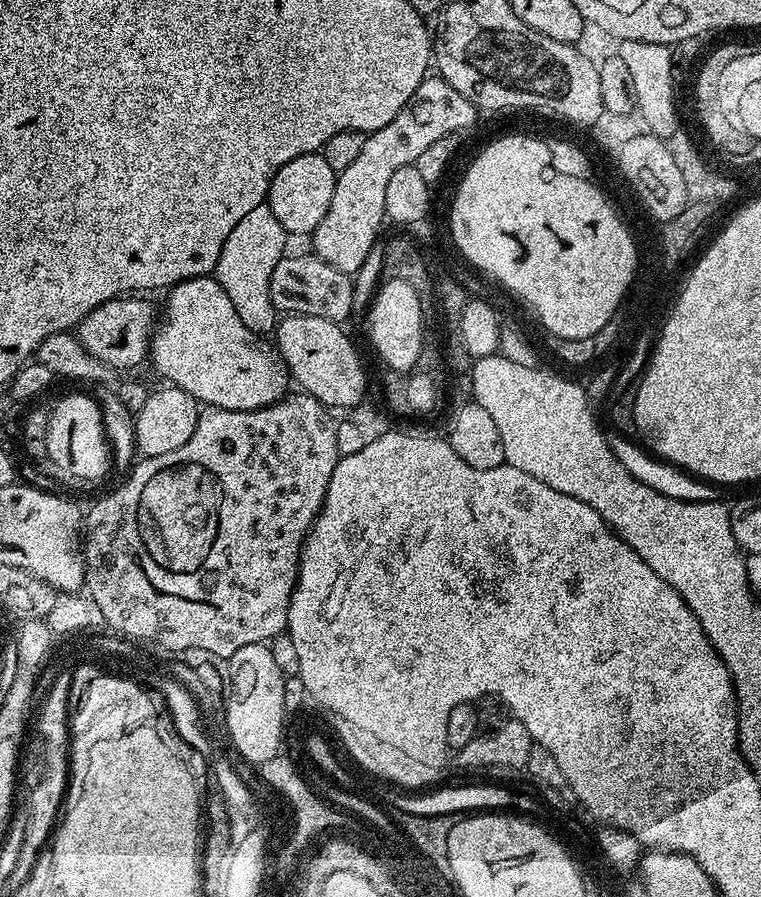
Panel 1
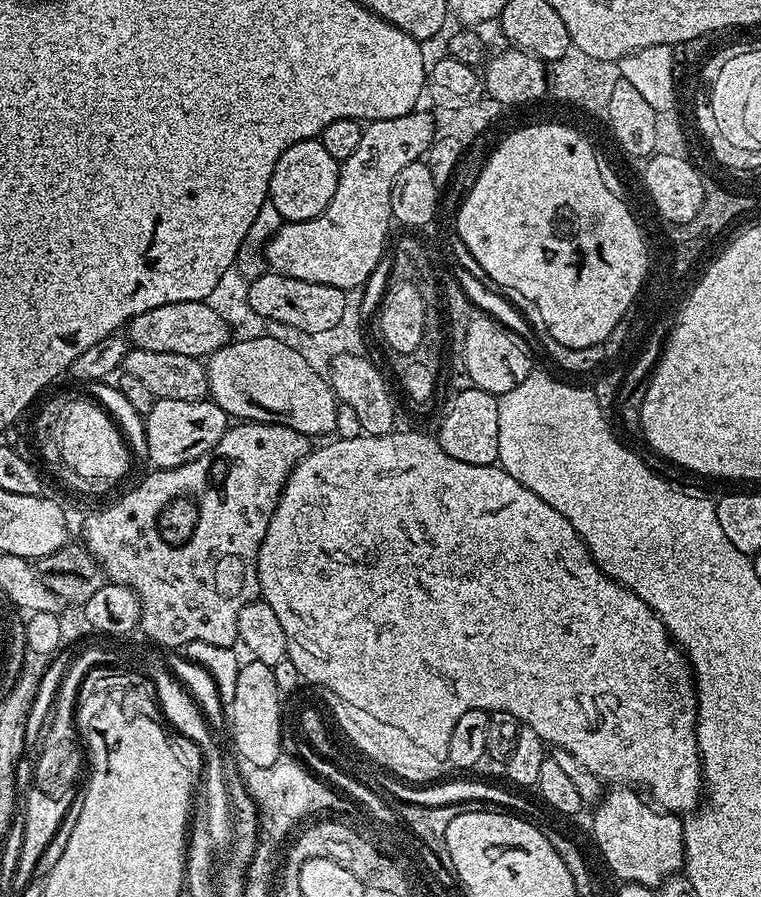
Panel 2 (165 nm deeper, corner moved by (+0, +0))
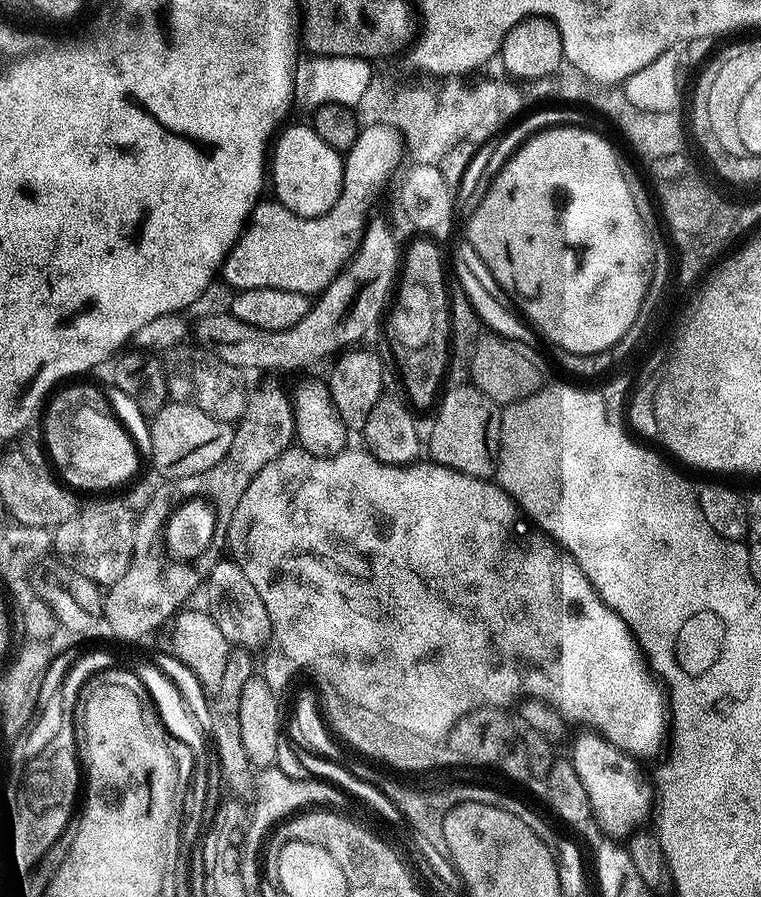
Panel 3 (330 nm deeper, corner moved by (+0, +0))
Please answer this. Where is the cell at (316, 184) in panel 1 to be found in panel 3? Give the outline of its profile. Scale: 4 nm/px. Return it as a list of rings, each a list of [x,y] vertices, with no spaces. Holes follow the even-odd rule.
[[[307,123],[292,124],[284,133],[277,135],[274,147],[270,152],[270,188],[273,188],[275,199],[286,210],[290,210],[299,216],[314,218],[326,214],[334,202],[338,202],[338,194],[342,190],[342,178],[344,177],[344,156],[335,152]]]

